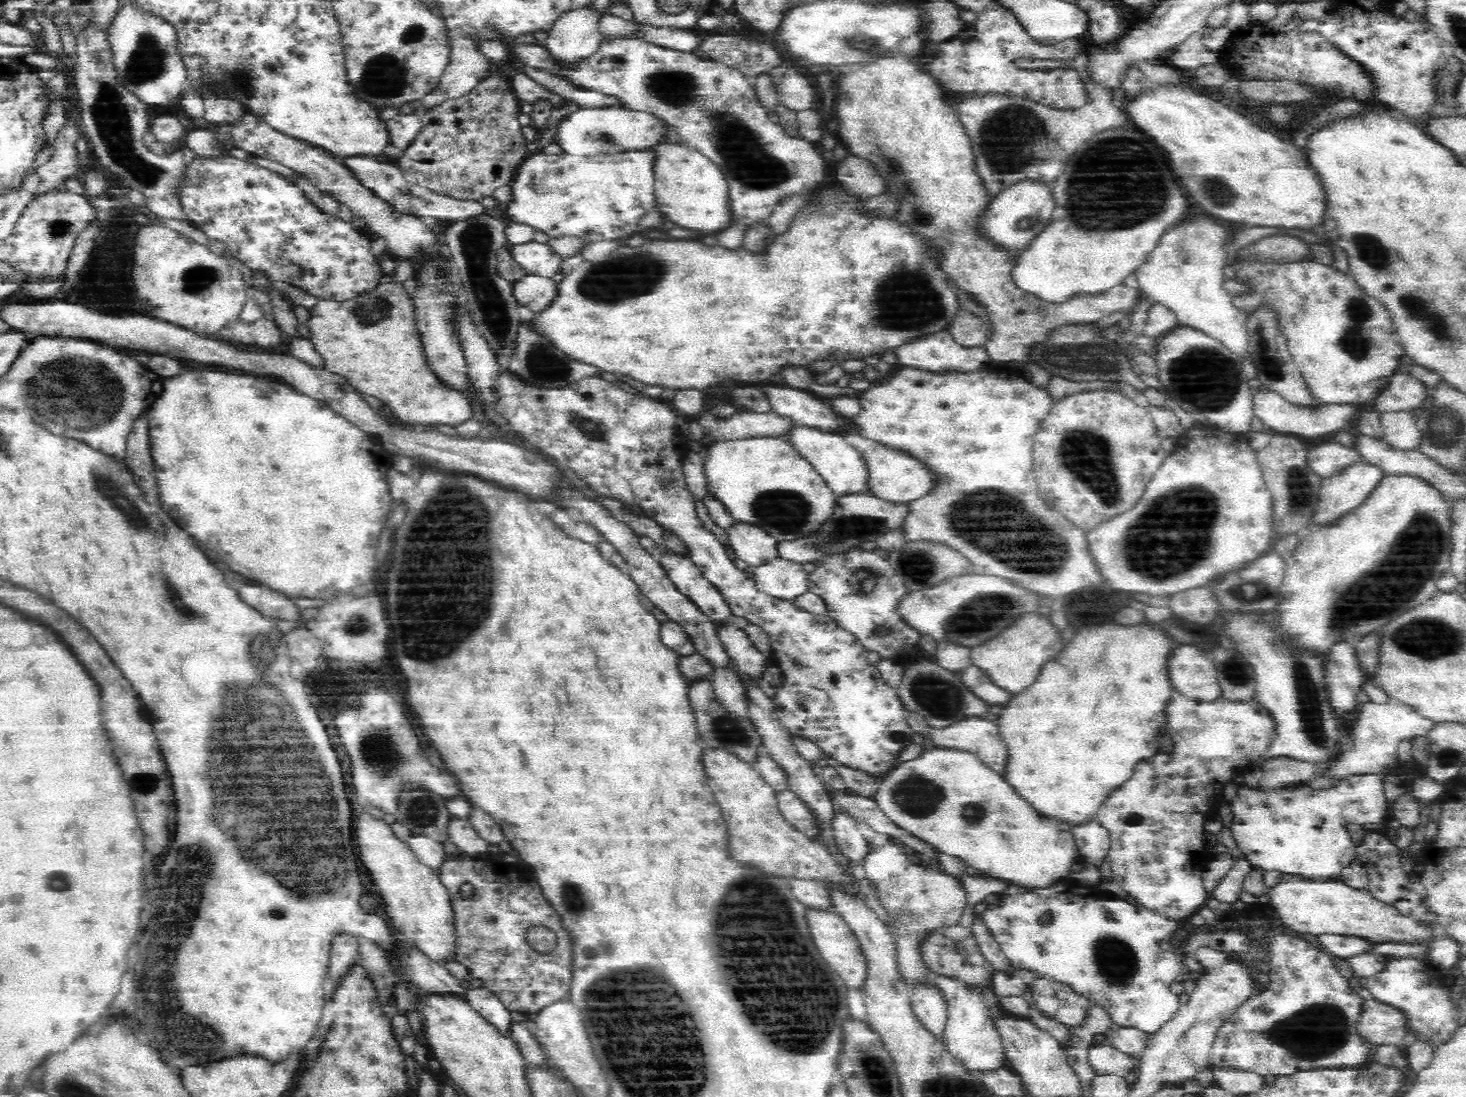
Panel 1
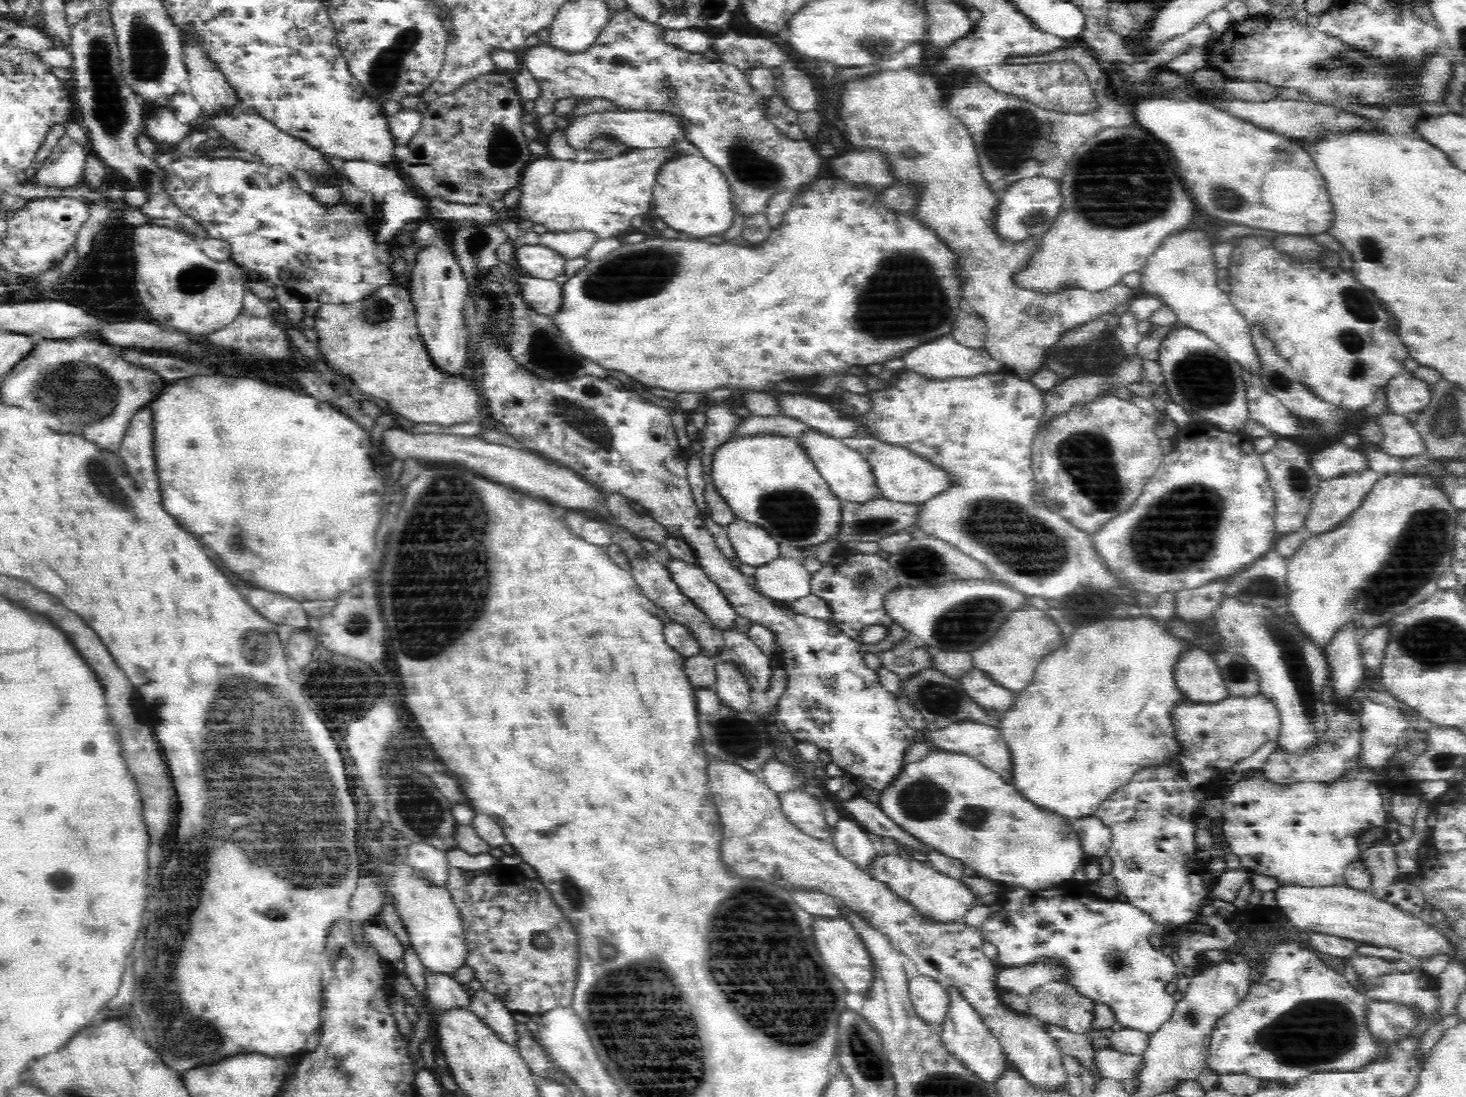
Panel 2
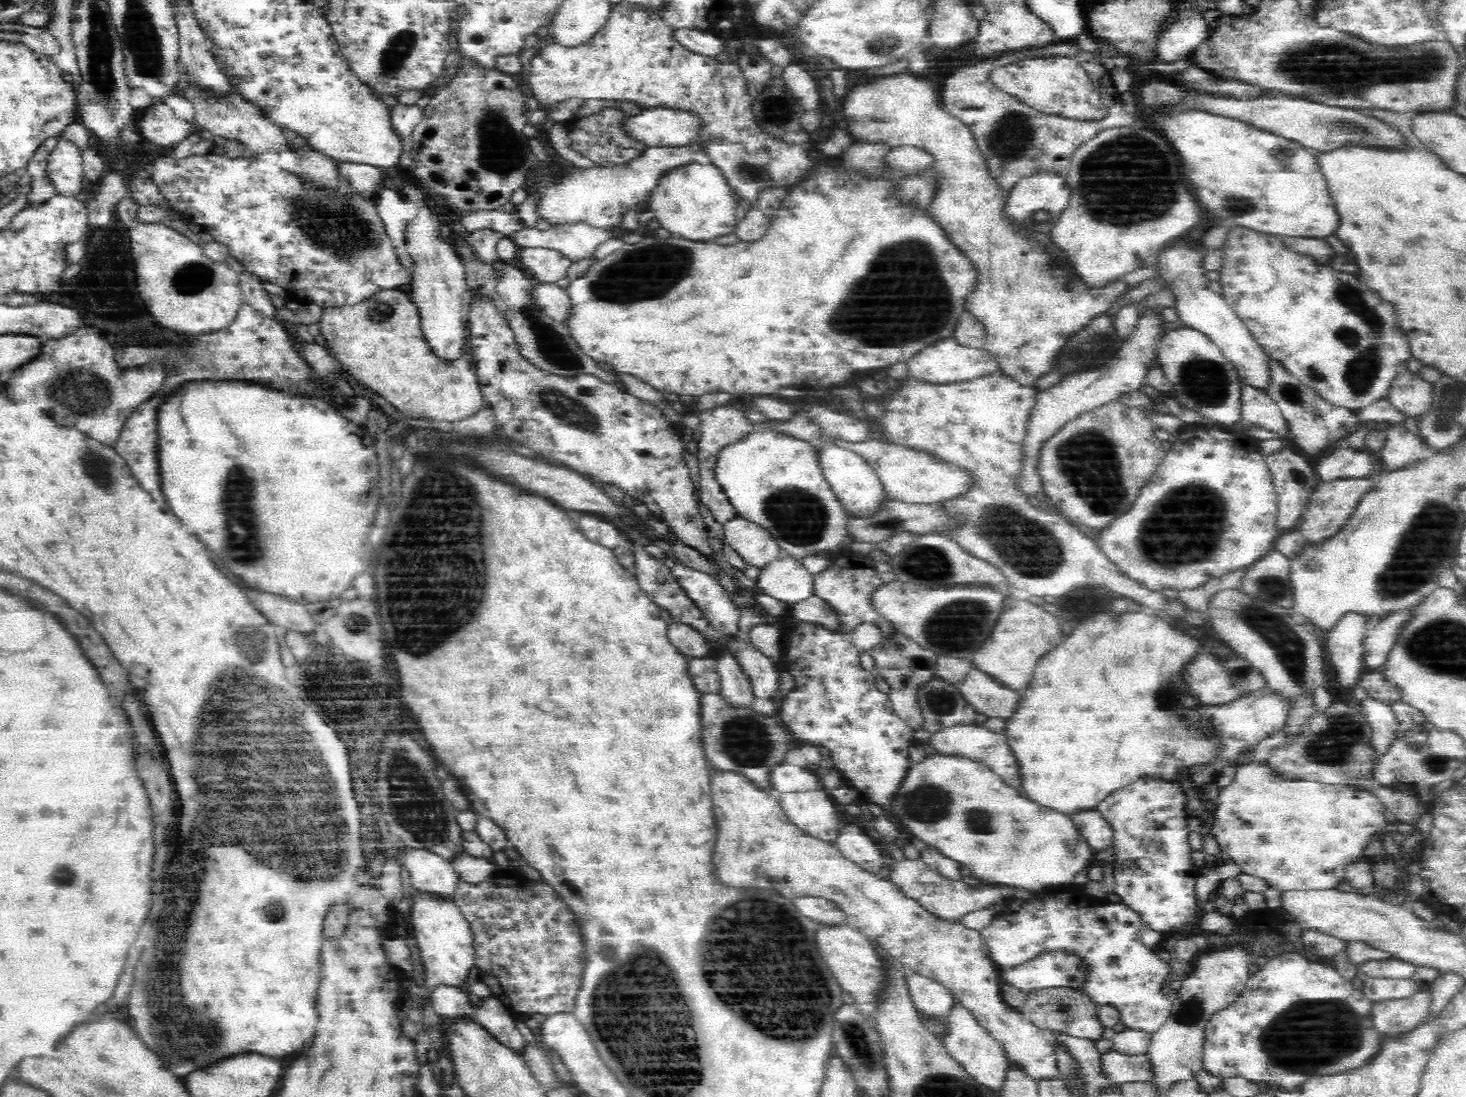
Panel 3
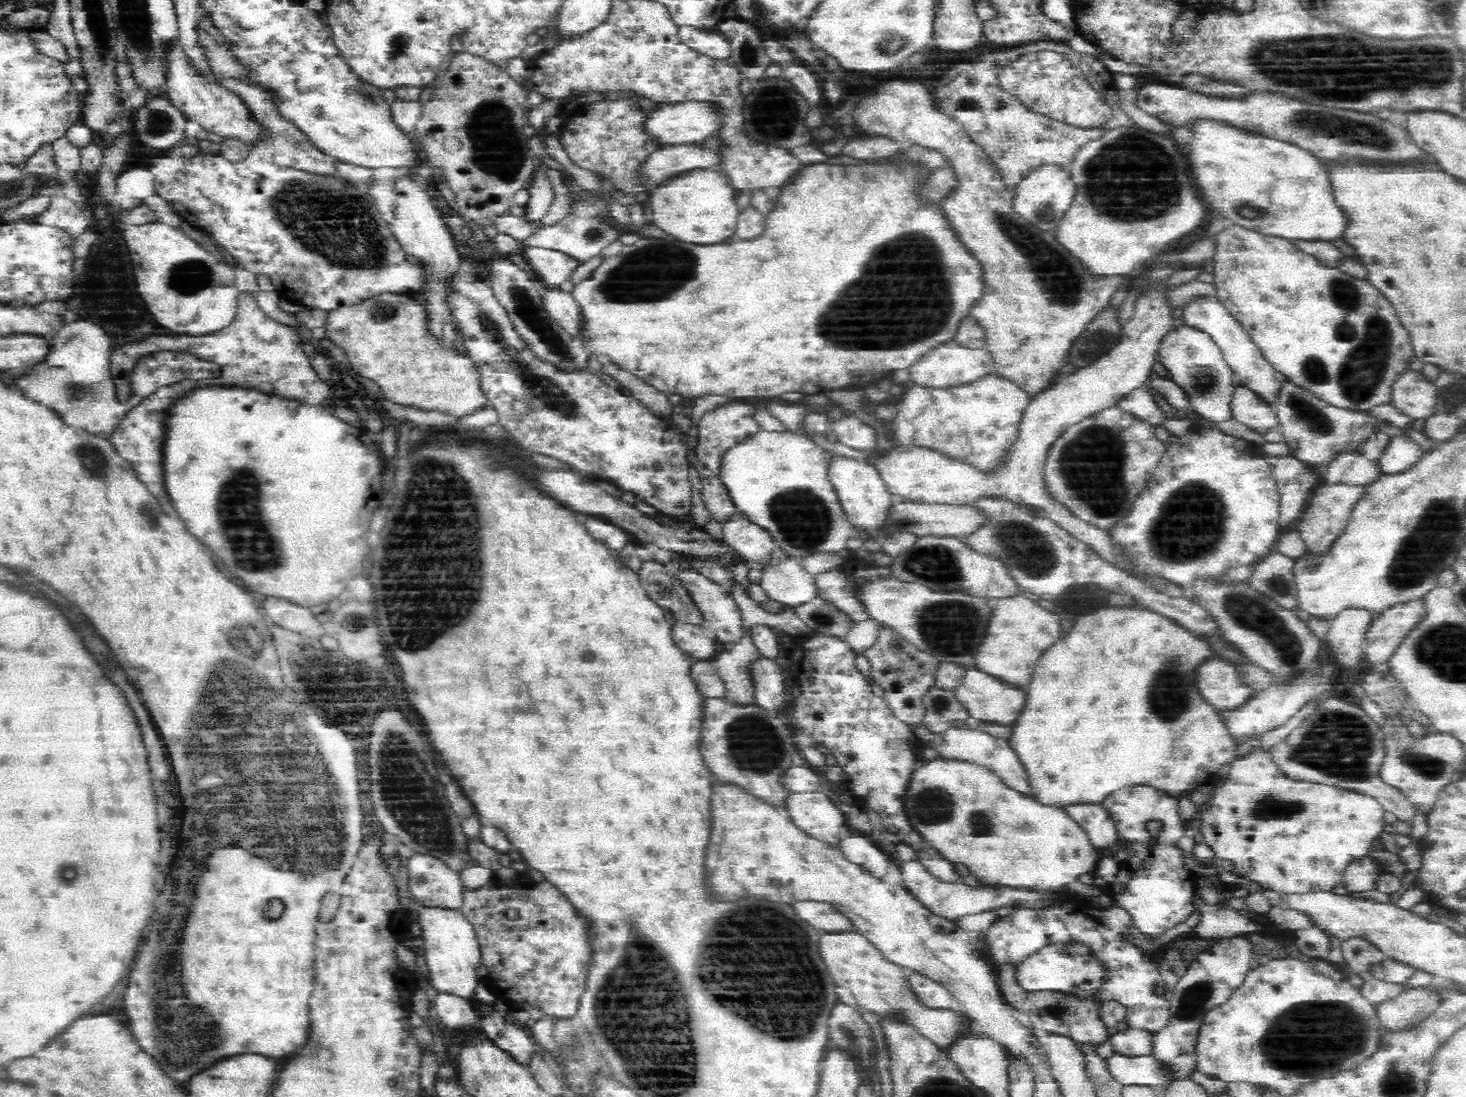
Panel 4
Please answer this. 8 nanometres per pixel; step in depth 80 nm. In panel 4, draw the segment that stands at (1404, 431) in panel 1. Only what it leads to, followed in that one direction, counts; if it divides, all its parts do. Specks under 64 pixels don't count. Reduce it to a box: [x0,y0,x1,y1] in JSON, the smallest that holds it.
[1376,435,1426,475]

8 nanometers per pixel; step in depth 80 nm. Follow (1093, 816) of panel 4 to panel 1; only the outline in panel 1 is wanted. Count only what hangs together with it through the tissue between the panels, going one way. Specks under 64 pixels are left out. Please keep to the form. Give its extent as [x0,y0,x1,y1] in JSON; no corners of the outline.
[1073,818,1111,865]

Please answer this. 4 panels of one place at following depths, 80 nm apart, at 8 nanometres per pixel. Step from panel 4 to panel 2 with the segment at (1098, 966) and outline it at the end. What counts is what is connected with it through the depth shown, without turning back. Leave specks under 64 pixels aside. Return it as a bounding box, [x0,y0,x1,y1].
[997,956,1071,997]

